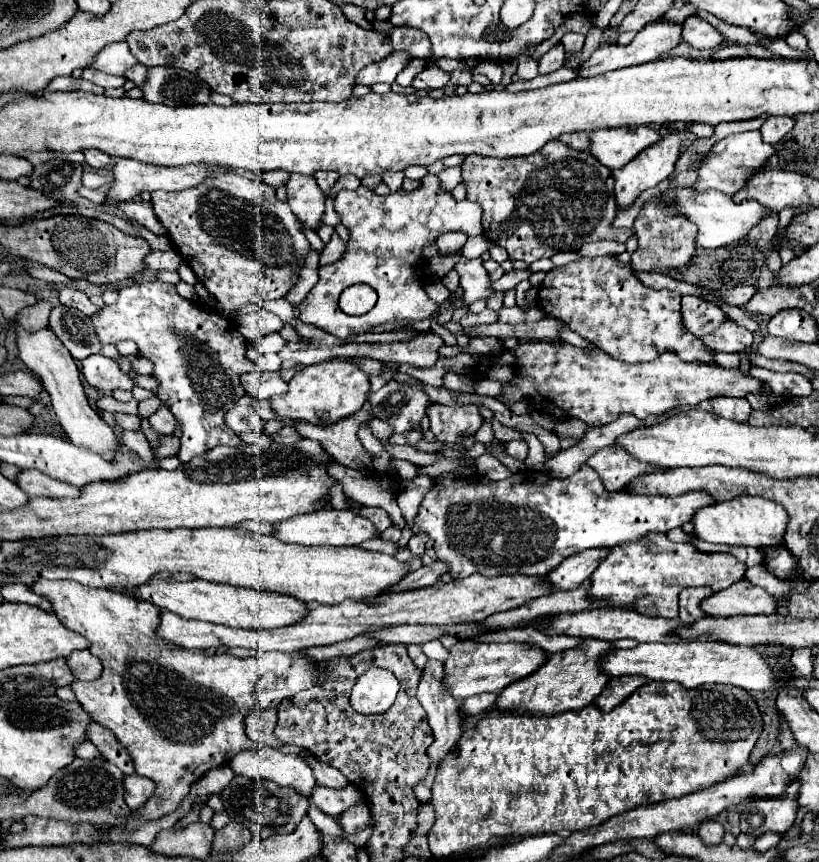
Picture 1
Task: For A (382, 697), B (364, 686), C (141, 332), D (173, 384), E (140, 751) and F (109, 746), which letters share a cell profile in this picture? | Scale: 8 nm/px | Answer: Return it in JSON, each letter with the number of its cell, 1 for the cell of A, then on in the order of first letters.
{"A":1,"B":1,"C":2,"D":2,"E":3,"F":4}

